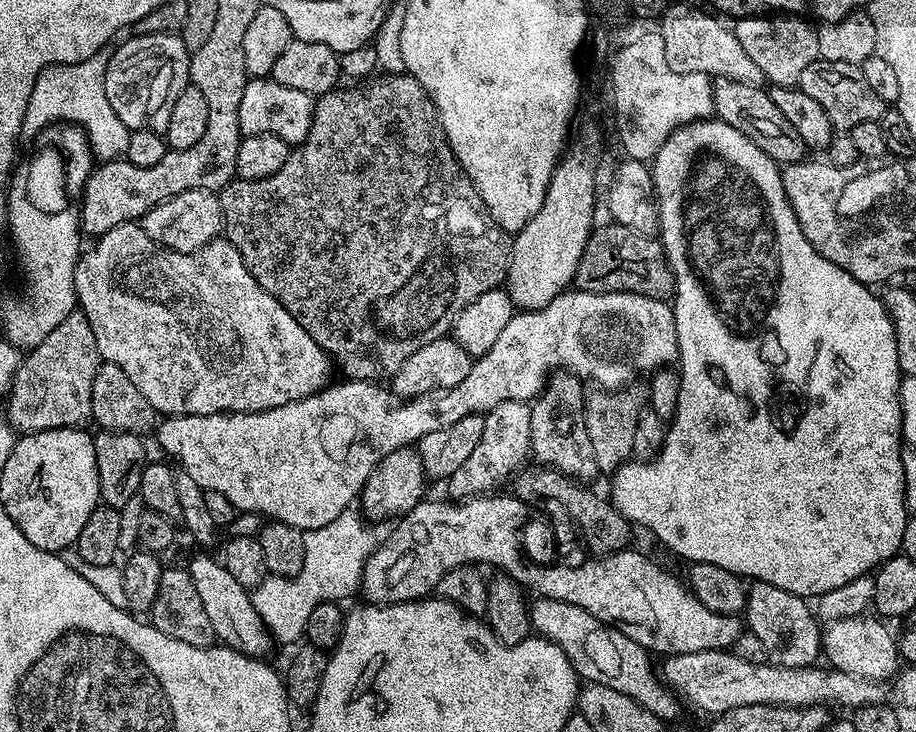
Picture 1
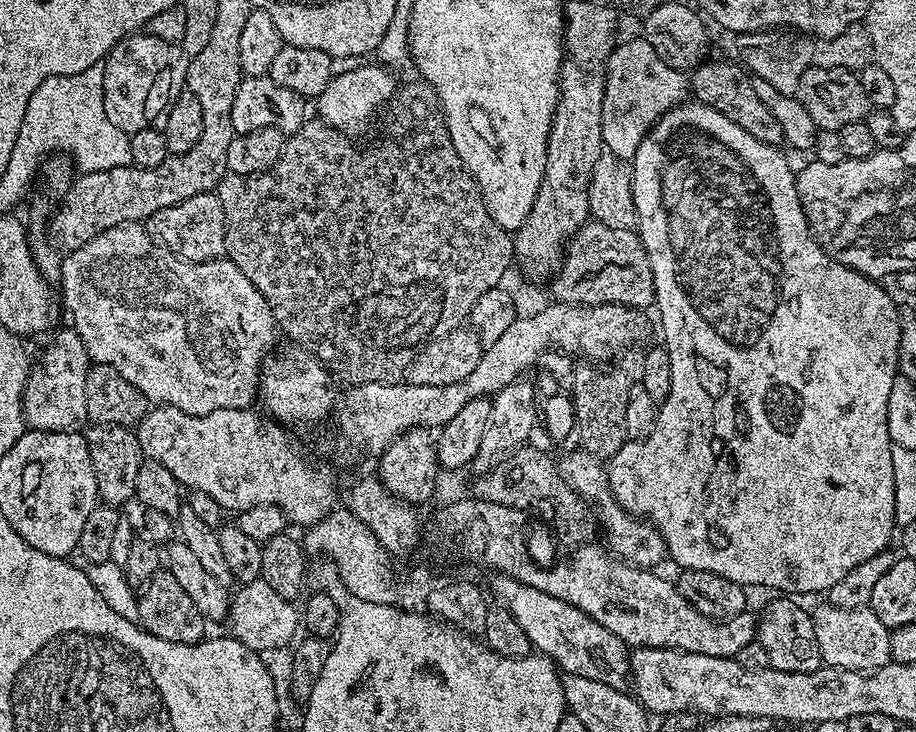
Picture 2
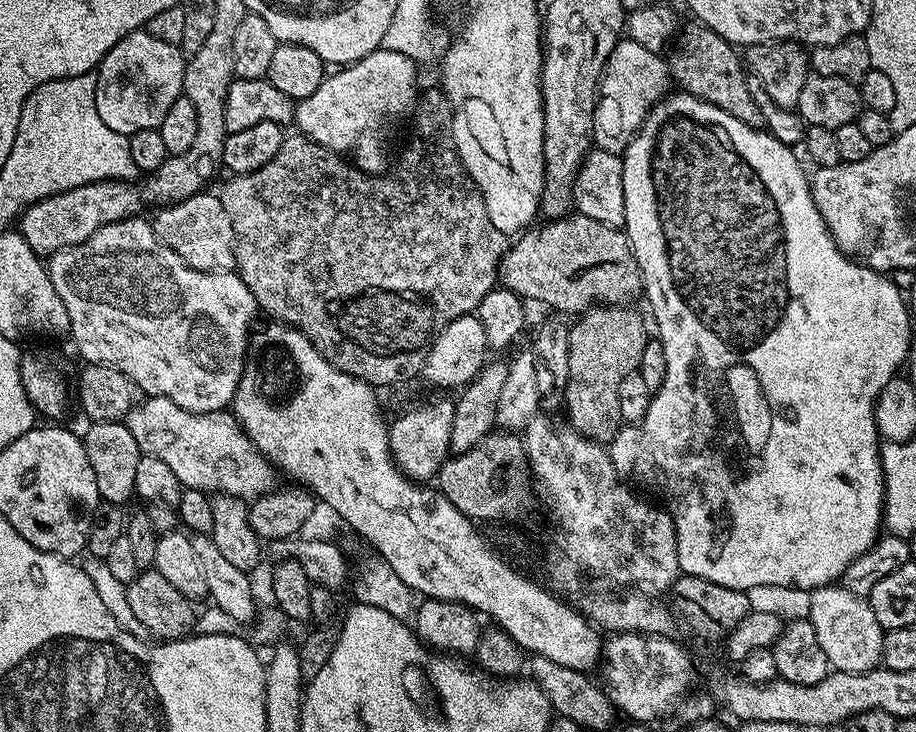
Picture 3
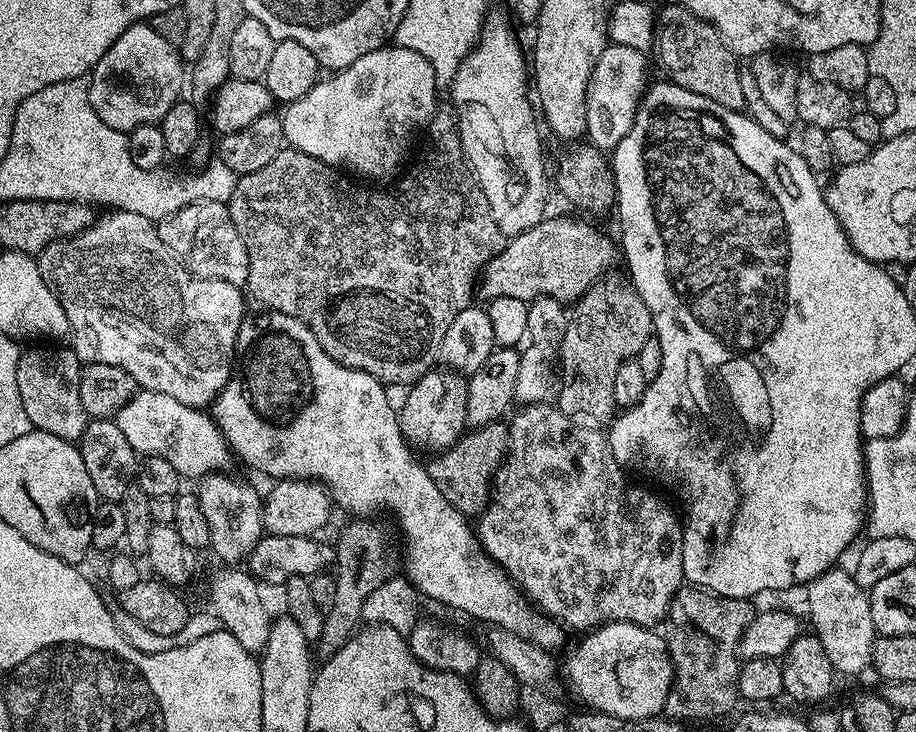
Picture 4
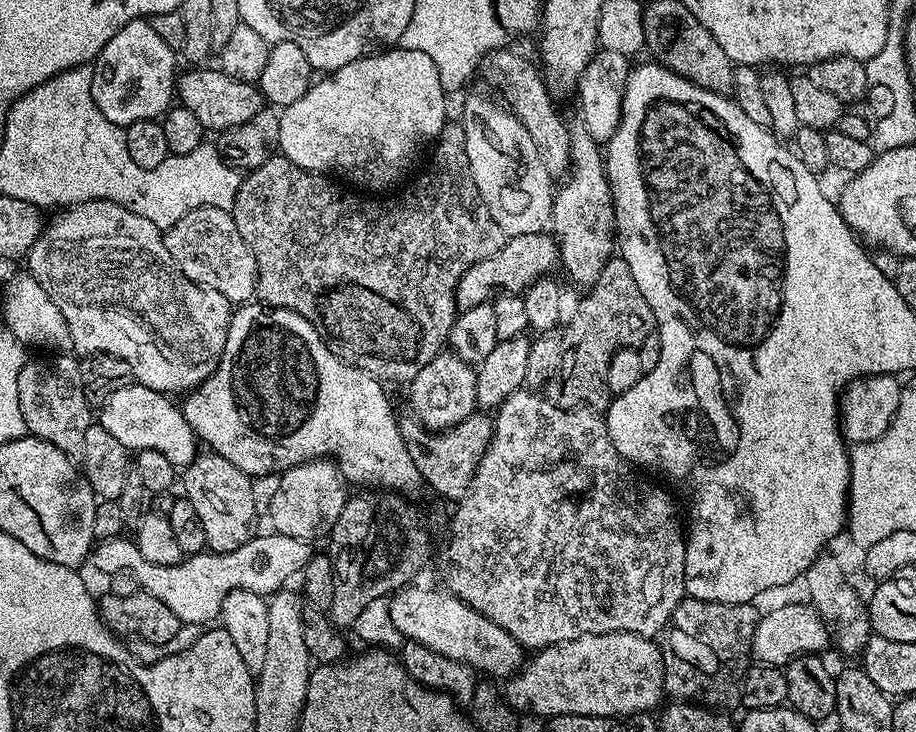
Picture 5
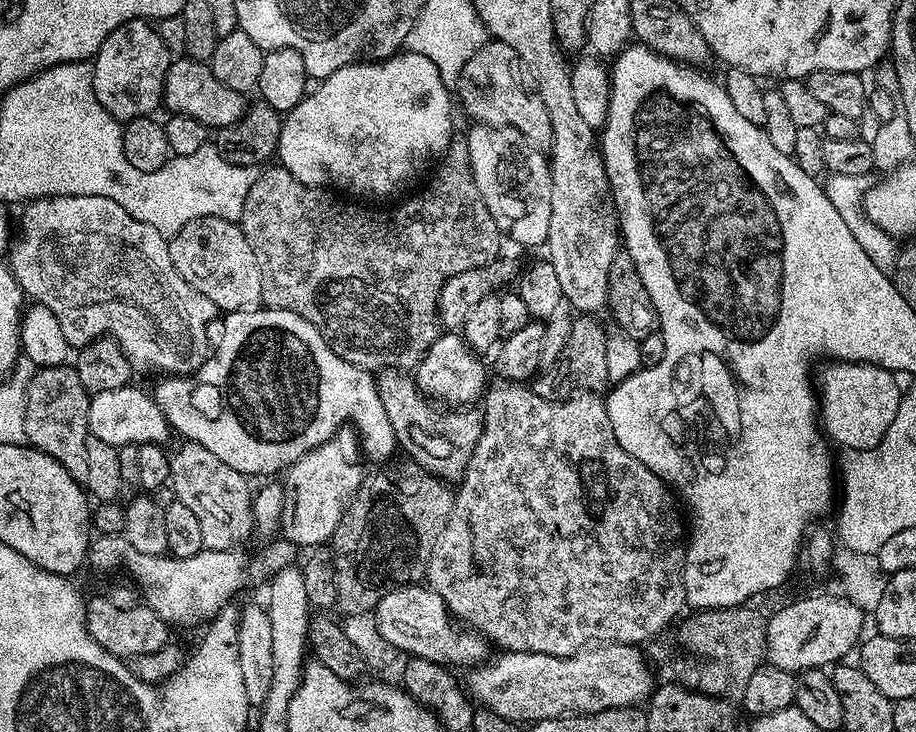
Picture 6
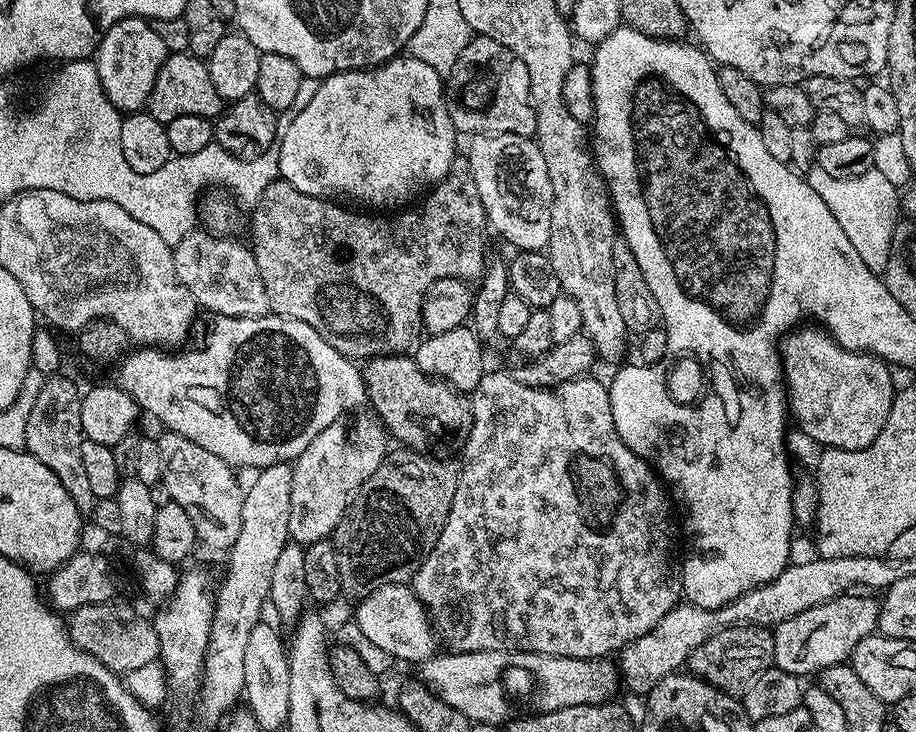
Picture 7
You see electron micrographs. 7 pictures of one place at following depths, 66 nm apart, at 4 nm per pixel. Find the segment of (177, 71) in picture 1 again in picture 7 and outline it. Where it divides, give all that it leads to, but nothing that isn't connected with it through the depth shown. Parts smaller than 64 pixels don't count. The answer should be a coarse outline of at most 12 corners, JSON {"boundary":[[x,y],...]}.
{"boundary":[[142,16],[107,28],[94,53],[106,98],[147,109],[168,55]]}

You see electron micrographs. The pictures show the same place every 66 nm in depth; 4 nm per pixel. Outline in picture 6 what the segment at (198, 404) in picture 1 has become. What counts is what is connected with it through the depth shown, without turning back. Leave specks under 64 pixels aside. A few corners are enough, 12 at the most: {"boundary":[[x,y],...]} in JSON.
{"boundary":[[105,196],[23,205],[6,260],[73,349],[190,376],[218,316]]}

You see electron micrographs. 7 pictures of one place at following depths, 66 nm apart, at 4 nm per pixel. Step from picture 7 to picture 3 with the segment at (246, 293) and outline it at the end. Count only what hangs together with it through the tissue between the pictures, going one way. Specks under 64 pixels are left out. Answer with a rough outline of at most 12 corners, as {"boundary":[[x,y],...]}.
{"boundary":[[205,190],[159,209],[152,233],[199,272],[236,268],[236,235]]}

